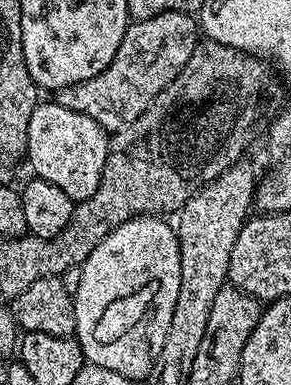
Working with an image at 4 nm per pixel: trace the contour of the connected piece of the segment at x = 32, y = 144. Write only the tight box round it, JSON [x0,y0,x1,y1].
[25,102,109,202]

